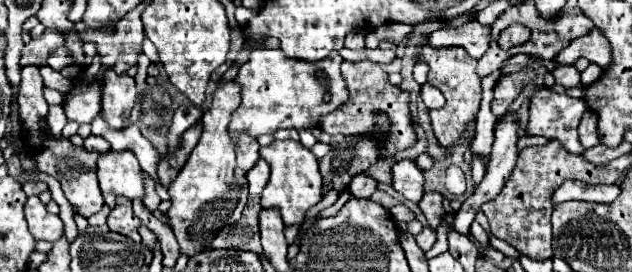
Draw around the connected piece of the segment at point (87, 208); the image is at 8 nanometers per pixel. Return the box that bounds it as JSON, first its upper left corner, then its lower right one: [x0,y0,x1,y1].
[18,68,104,217]

